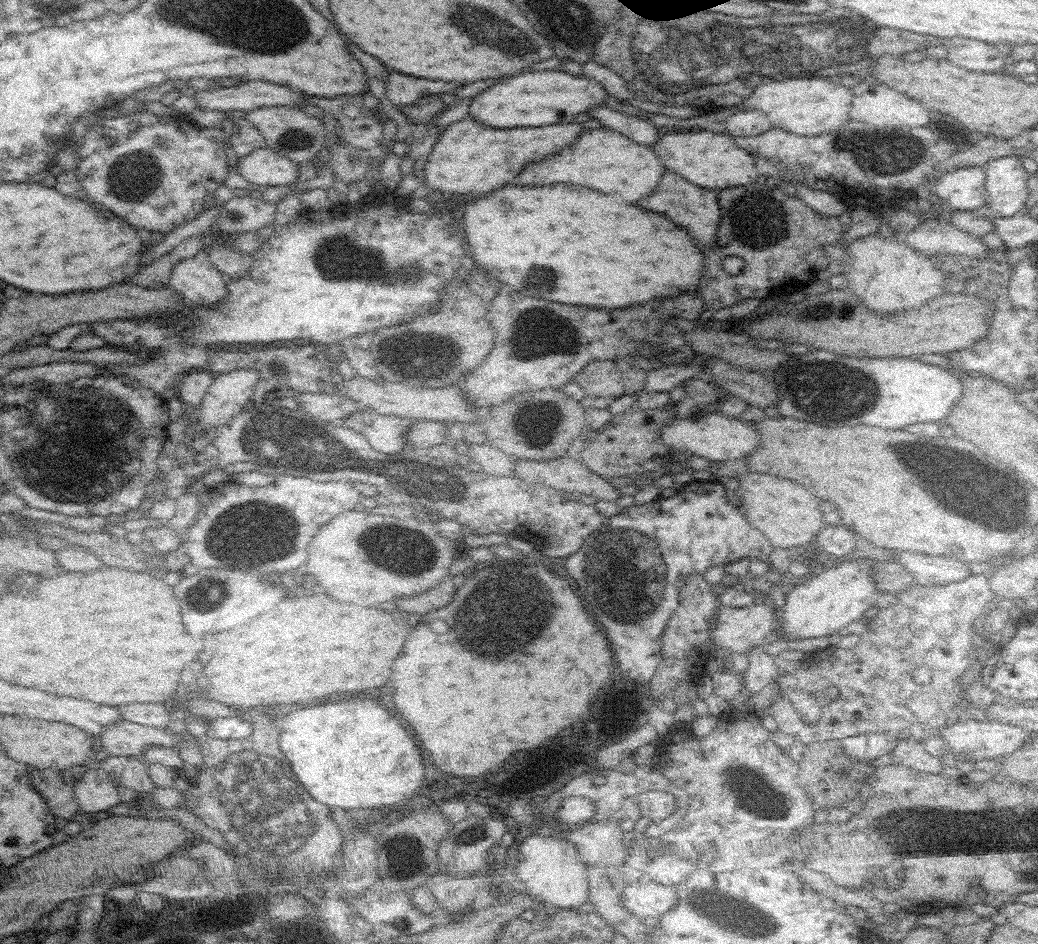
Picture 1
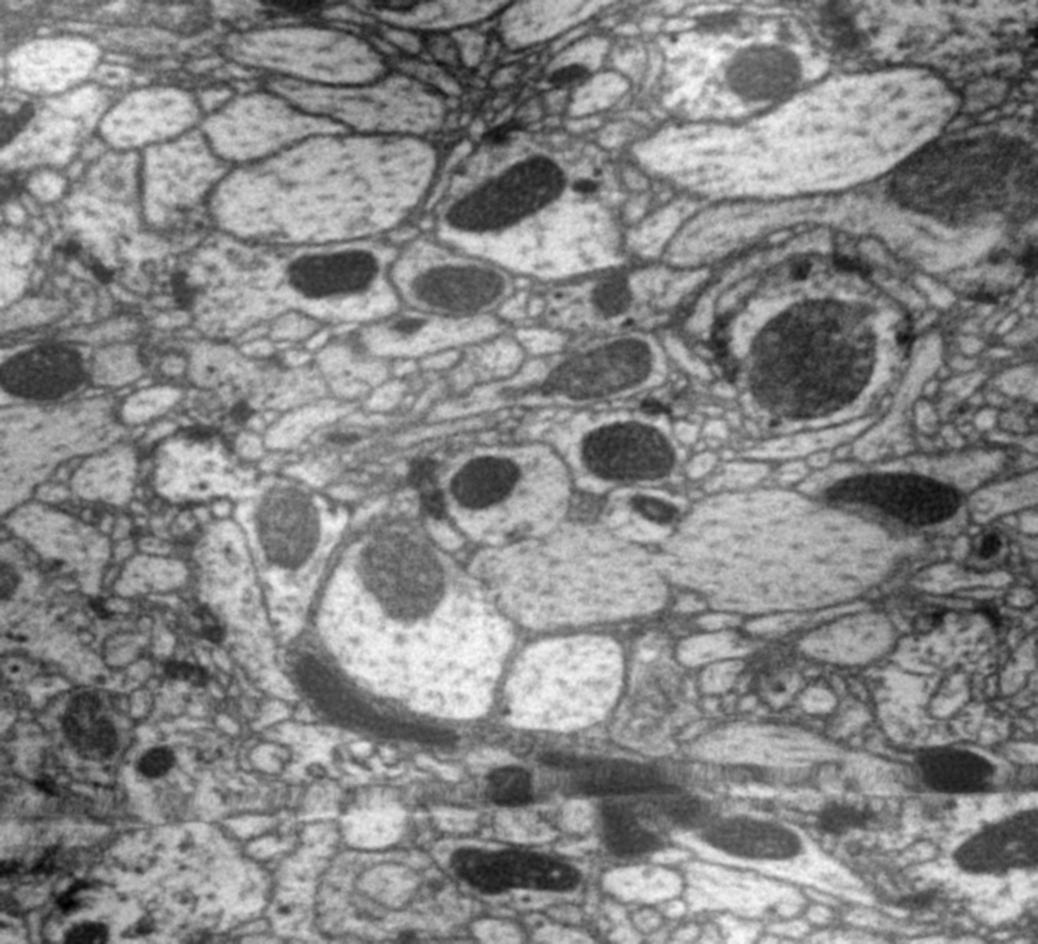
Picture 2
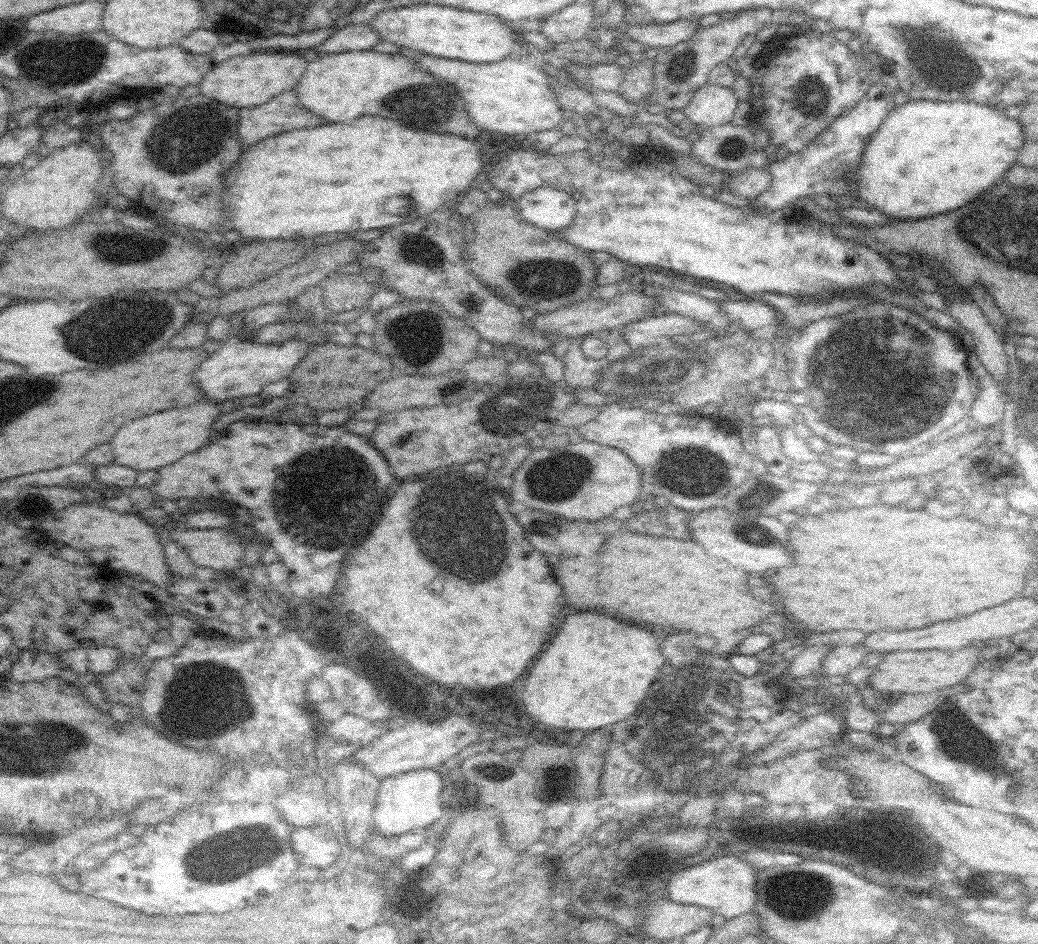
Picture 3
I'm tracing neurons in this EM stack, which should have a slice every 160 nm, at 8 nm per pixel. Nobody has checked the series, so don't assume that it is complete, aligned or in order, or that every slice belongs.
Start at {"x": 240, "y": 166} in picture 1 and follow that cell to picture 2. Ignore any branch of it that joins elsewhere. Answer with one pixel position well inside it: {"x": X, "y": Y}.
{"x": 601, "y": 93}

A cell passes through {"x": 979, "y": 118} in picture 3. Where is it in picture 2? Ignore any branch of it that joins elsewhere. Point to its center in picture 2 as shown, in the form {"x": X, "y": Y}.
{"x": 842, "y": 133}

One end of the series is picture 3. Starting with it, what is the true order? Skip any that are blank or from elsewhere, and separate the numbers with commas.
3, 1, 2

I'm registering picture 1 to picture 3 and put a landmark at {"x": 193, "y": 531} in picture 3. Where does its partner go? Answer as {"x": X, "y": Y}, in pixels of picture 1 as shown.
{"x": 738, "y": 610}

